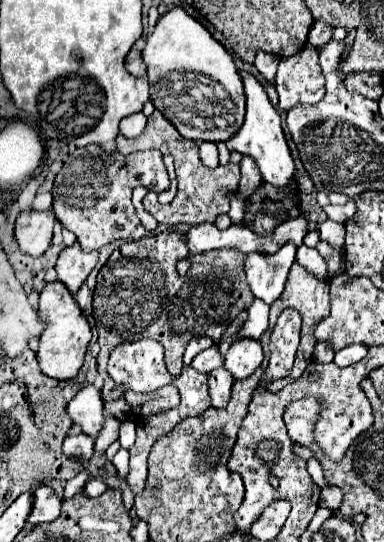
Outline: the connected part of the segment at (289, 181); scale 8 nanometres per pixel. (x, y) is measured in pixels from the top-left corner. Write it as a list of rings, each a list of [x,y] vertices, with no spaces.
[[[242,73],[242,81],[244,81],[244,89],[246,89],[246,121],[242,125],[242,129],[230,139],[226,141],[228,151],[236,151],[240,155],[248,155],[256,161],[264,183],[274,185],[276,189],[286,189],[290,197],[300,199],[300,185],[296,177],[296,165],[294,159],[290,155],[290,149],[286,145],[284,133],[282,133],[282,125],[280,125],[280,115],[278,111],[270,105],[270,99],[264,91],[264,87],[258,83],[256,77],[252,77],[250,73]]]

